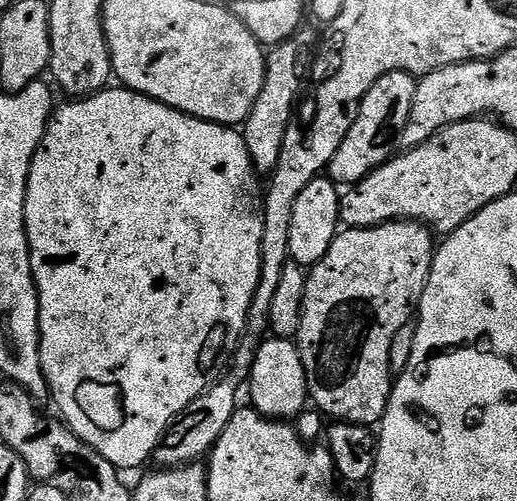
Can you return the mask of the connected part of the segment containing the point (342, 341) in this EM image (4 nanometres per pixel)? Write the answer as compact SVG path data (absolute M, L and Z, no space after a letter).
M386 222L368 230L343 228L335 235L333 244L329 244L329 252L325 252L316 266L310 267L297 345L305 364L310 401L316 402L331 420L368 428L382 423L393 385L389 352L397 332L416 317L436 249L432 231L421 222Z

